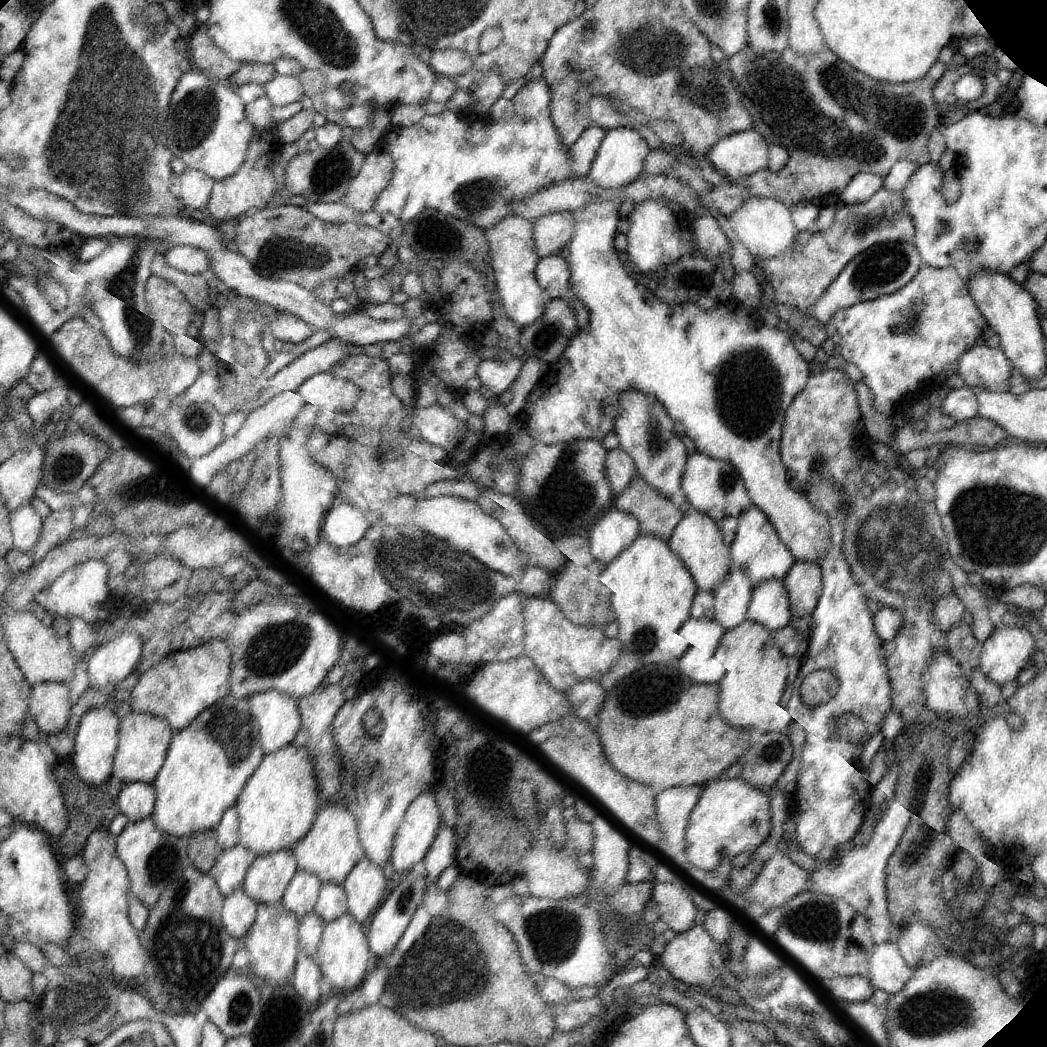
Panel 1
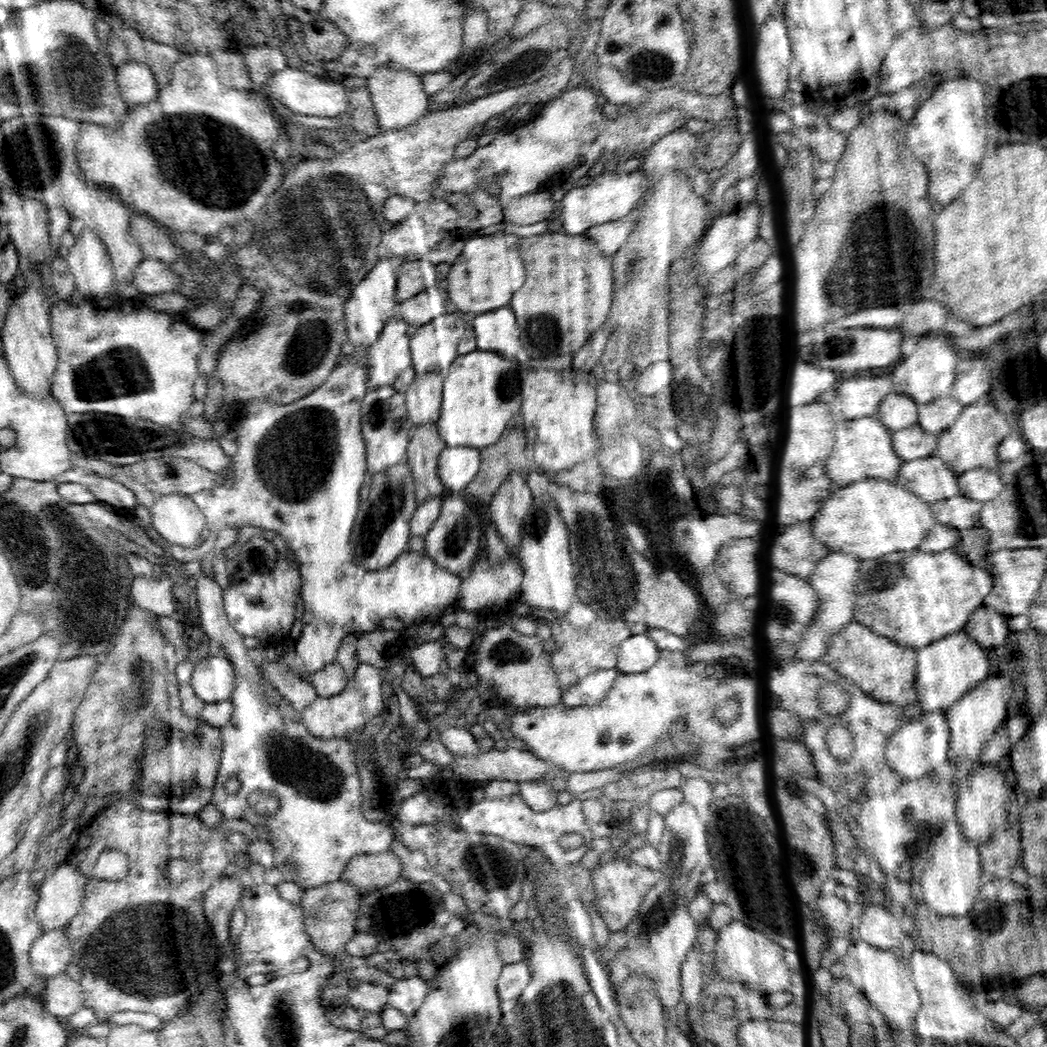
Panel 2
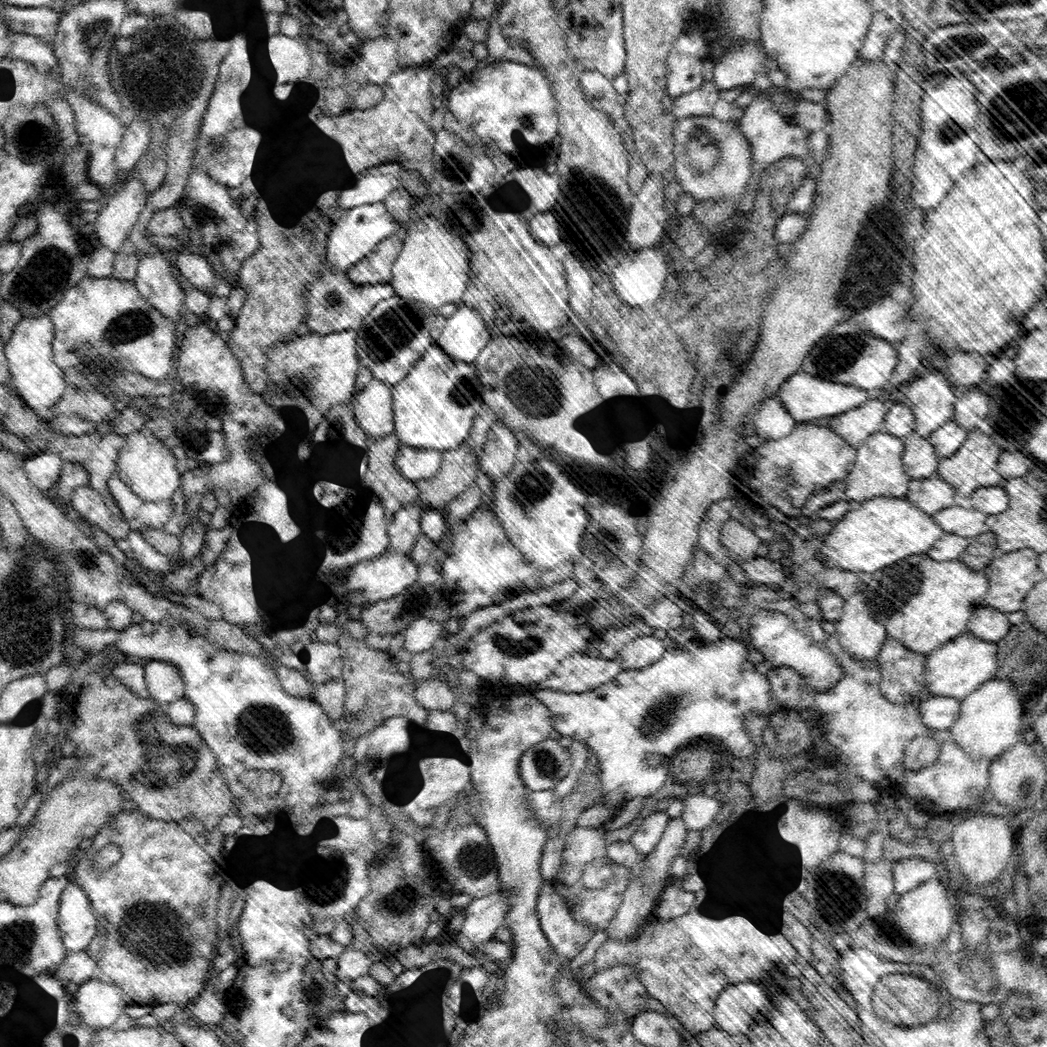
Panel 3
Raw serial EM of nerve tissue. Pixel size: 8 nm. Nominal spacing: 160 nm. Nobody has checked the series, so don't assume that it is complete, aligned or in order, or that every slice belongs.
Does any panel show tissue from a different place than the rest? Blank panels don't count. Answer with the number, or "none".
none

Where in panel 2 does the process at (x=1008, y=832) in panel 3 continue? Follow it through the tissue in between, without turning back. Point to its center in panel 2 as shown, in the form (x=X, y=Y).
(x=953, y=874)

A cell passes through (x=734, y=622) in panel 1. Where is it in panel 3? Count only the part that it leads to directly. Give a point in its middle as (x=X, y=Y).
(x=396, y=335)

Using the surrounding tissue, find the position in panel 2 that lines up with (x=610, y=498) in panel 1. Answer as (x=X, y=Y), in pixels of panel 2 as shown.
(x=443, y=493)

